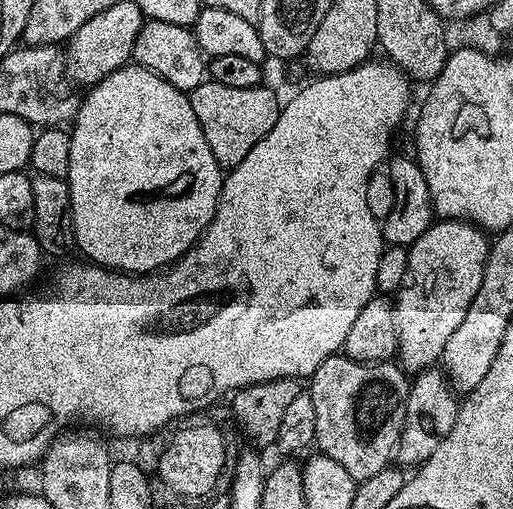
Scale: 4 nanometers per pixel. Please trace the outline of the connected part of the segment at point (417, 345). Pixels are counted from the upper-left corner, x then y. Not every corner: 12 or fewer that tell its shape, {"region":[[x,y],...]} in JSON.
{"region":[[435,219],[392,300],[396,360],[441,361],[484,282],[477,224]]}

